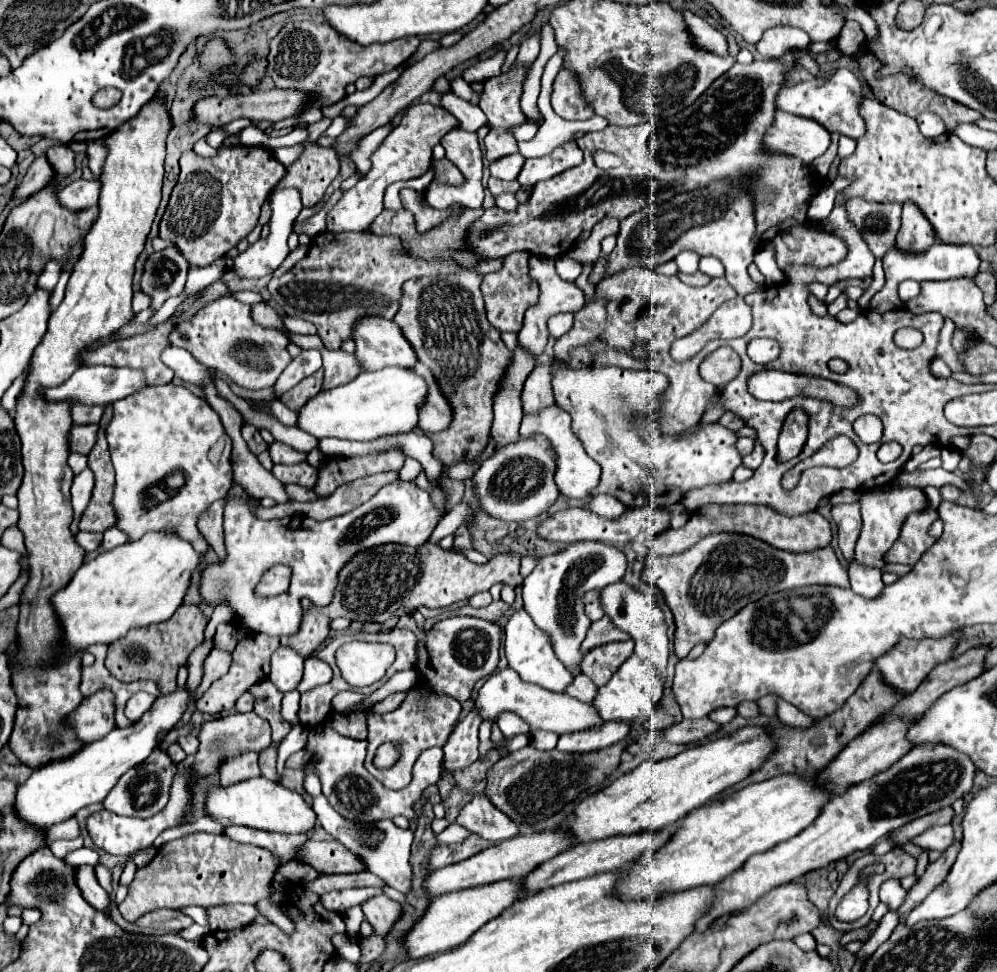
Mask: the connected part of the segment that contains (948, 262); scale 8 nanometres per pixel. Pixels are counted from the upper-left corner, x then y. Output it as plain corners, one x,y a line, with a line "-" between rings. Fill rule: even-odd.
938,242
934,246
930,246
926,252
902,252
900,248
892,246
886,252
886,256
882,258
882,262
884,262
884,272
886,272
886,284
870,302
870,310
874,310
874,312
886,312
886,310
900,308
896,288
902,280
924,282
924,280
950,280
950,278
974,276
974,274
978,274
978,266
980,266
980,258
972,246
938,244

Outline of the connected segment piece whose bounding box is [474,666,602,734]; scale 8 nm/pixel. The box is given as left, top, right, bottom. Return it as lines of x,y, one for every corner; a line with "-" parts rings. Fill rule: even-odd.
510,666
504,668
504,670
496,670
486,680
486,684
478,692
478,698
476,698
474,706
480,708
482,718
496,720
500,712
510,710
510,712
516,712
520,718
524,718
530,724
532,730
550,730
550,732
556,732
556,734
578,732
578,730
602,724
596,710
592,706
588,706
586,702
580,702
580,700
570,698
570,696
560,694
560,692
550,692
550,690
544,690
544,688
536,688
536,684
524,682

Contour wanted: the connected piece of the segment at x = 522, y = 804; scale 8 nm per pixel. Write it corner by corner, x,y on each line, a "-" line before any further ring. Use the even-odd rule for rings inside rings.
628,736
626,740
612,744
610,748
584,754
558,752
556,748
542,752
528,744
526,748
512,752
506,758
500,758
488,770
486,774
488,800
516,824
542,822
560,812
566,804
574,802
582,792
600,786
620,766
620,758
632,742
636,740

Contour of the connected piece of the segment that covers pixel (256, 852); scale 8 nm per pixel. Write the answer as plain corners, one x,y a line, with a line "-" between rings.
190,834
164,844
150,864
136,870
130,892
118,910
128,922
136,922
142,914
158,908
256,904
262,898
280,904
282,894
270,894
274,870
278,870
278,860
264,848
238,844
224,834

